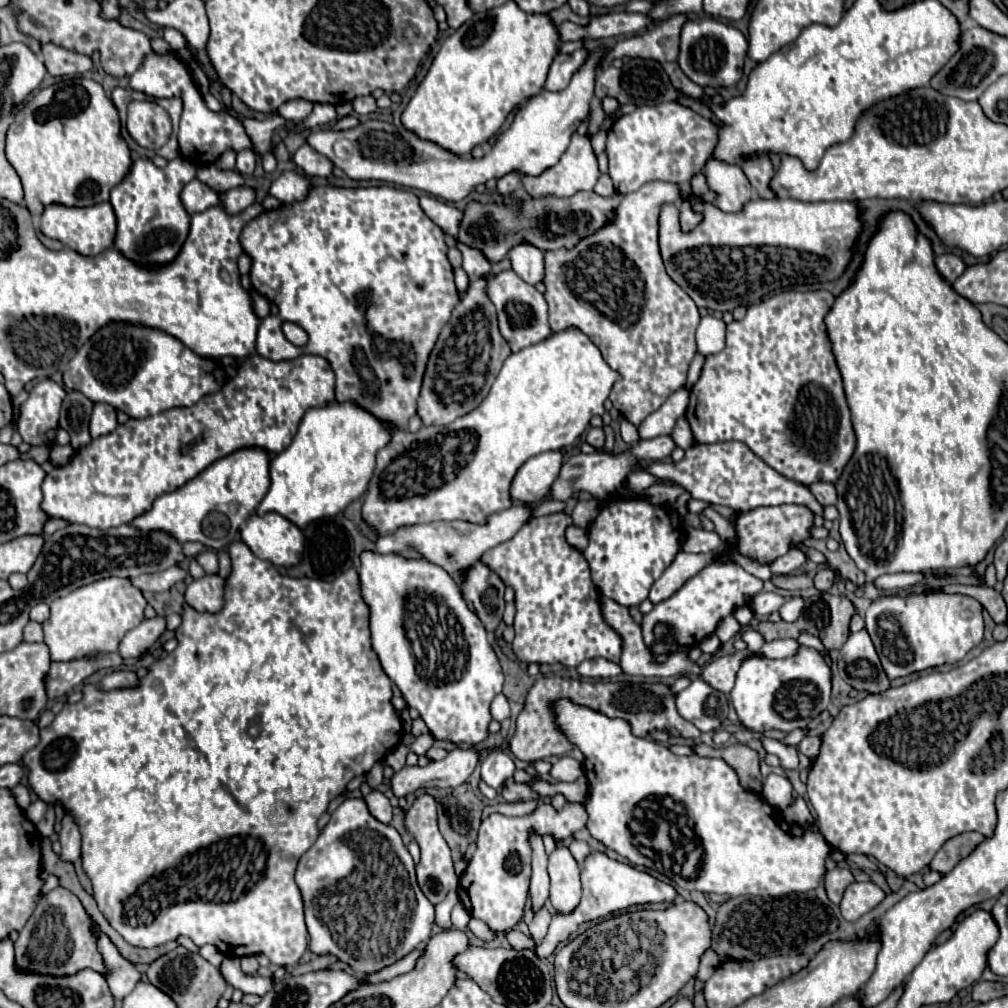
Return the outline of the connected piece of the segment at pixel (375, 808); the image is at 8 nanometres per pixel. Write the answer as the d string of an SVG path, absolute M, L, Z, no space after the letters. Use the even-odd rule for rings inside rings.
M372 790L368 796L364 796L364 802L366 802L370 814L376 820L380 820L384 824L388 824L392 820L392 806L390 806L388 798L380 790Z

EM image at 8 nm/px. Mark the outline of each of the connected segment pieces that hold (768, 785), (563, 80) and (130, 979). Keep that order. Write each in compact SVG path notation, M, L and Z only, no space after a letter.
M770 774L766 780L764 780L764 790L762 790L762 796L764 800L778 808L778 810L784 810L792 804L792 784L786 776L776 776L776 774Z
M580 48L572 54L558 54L550 66L548 78L546 78L546 90L564 90L570 84L570 78L574 76L574 72L586 62L588 58L588 50Z
M98 930L98 938L102 938L102 954L106 954L106 962L110 962L110 966L114 966L114 974L110 974L110 978L106 978L106 982L110 986L112 996L122 1000L138 984L140 972L134 968L134 964L130 964L128 960L124 960L120 956L120 952L110 942L110 938L106 934L102 934L100 930Z

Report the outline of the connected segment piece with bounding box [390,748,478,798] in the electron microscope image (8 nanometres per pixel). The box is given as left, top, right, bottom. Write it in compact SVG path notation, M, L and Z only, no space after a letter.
M454 748L444 760L432 760L426 766L404 766L390 780L394 796L414 794L418 788L456 788L468 780L478 762L476 748Z

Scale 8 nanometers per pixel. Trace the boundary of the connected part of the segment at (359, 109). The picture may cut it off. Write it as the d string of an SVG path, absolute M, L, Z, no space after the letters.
M360 96L360 98L356 98L352 104L354 104L356 114L370 114L370 112L376 112L376 100L374 100L372 96Z

